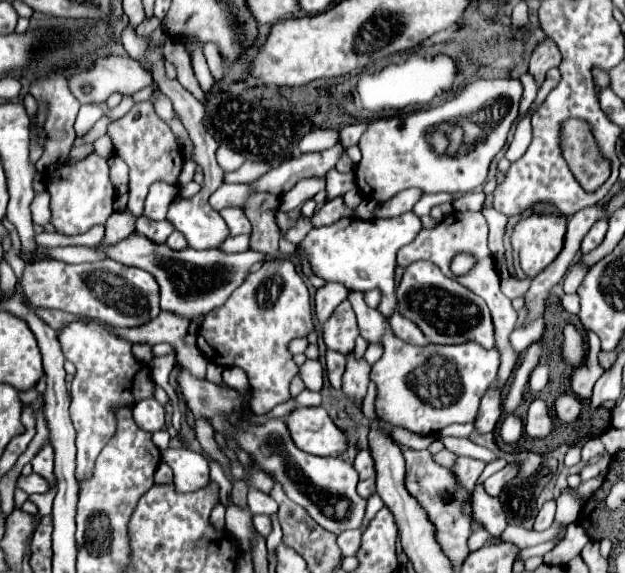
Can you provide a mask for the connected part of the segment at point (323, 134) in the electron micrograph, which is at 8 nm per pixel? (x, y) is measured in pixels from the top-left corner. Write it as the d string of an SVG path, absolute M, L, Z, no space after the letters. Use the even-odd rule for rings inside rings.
M315 129L311 133L307 133L301 143L299 143L299 149L303 153L317 152L321 149L329 149L337 143L337 137L339 133L335 129Z

